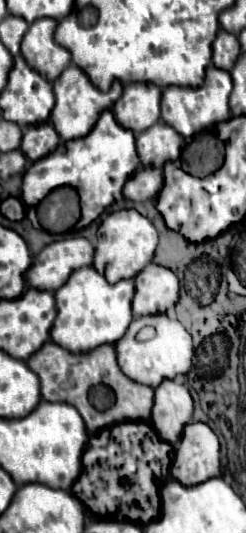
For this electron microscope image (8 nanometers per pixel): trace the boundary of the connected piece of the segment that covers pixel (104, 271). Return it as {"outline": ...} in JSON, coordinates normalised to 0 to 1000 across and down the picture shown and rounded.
{"outline":[[[488,392],[447,400],[398,426],[398,456],[374,501],[431,520],[431,527],[463,531],[488,523],[537,523],[561,508],[577,508],[626,482],[626,467],[642,456],[642,437],[610,411],[569,403],[545,392]]]}

